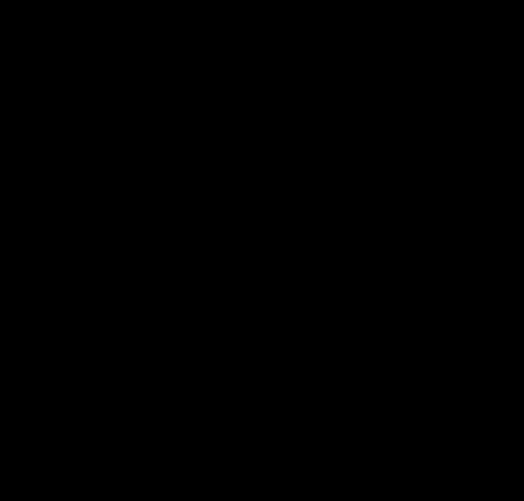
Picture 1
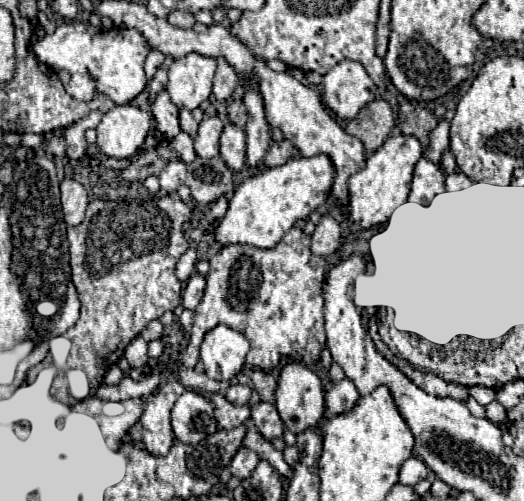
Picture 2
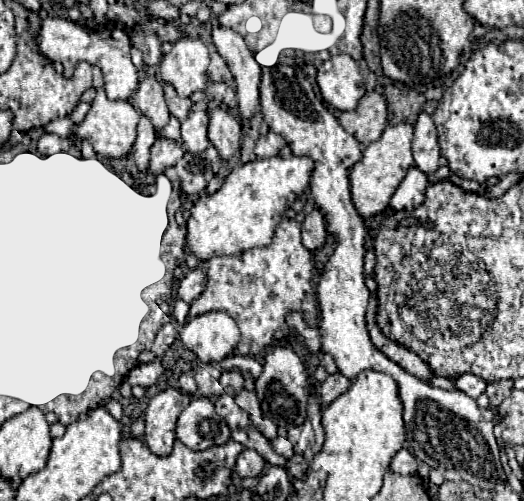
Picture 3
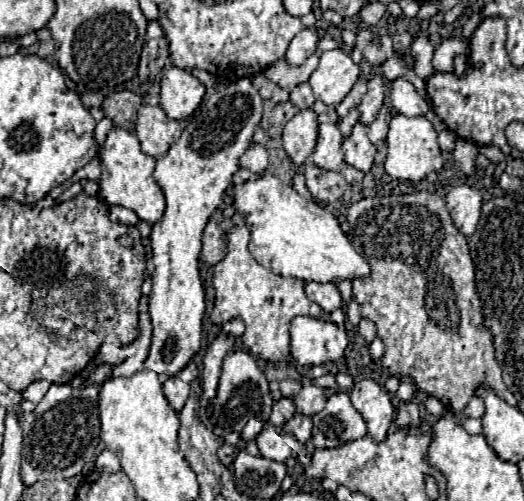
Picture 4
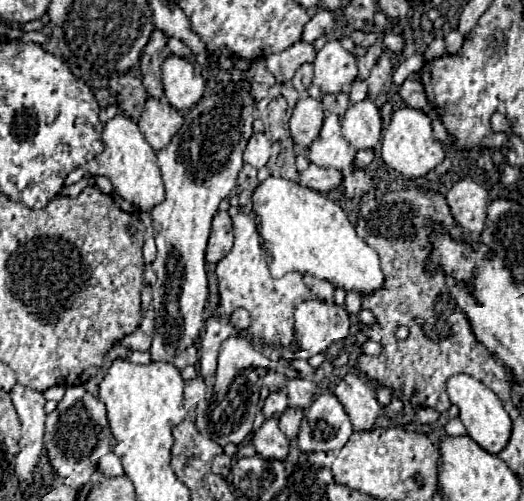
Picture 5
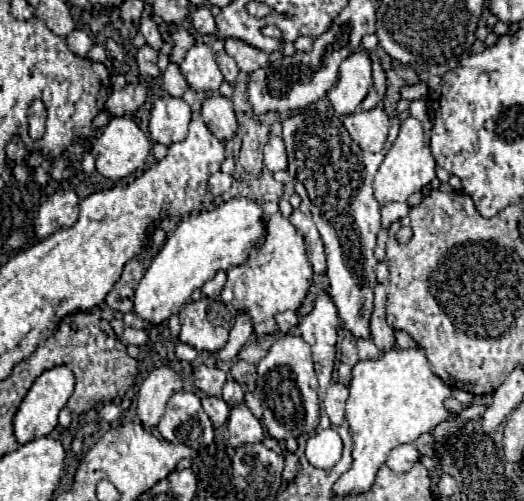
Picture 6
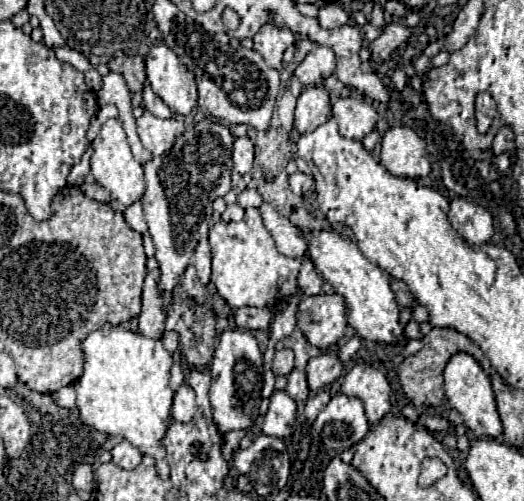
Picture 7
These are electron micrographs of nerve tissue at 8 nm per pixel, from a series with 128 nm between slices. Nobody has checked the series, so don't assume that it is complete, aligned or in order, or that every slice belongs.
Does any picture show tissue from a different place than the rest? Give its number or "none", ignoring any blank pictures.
none

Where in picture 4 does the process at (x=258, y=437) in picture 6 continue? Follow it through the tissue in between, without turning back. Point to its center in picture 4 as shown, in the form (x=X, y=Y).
(x=272, y=443)

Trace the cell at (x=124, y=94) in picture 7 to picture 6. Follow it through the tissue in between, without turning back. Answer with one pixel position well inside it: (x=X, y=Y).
(x=420, y=92)

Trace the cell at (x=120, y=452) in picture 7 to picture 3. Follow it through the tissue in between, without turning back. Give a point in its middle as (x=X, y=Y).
(x=404, y=463)

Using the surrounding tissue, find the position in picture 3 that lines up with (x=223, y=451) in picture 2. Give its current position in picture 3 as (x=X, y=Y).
(x=231, y=459)

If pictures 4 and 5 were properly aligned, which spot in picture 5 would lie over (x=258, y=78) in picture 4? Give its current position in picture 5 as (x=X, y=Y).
(x=260, y=70)

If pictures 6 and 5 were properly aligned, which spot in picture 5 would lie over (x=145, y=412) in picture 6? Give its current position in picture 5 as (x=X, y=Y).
(x=370, y=416)

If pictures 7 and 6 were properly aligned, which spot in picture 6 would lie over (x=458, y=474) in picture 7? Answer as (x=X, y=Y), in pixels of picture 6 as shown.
(x=65, y=474)

